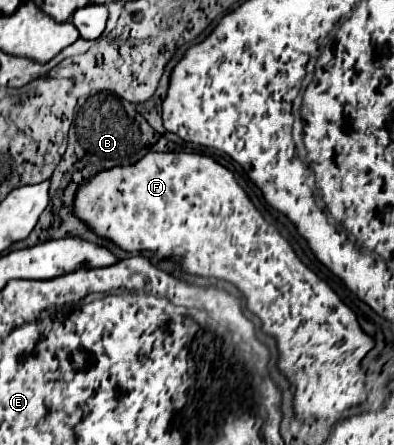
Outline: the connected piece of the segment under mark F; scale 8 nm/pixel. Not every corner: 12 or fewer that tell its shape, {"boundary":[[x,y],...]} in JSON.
{"boundary":[[97,173],[77,217],[225,279],[277,339],[297,417],[367,399],[373,347],[233,173]]}

